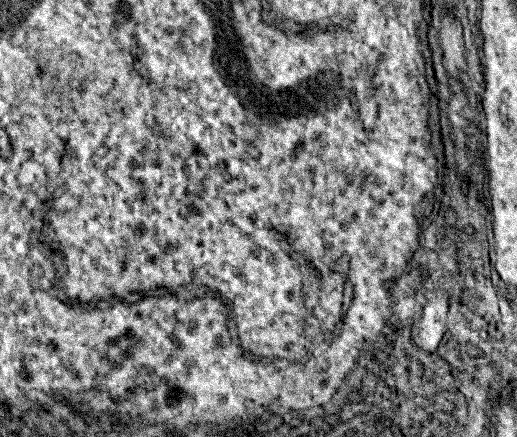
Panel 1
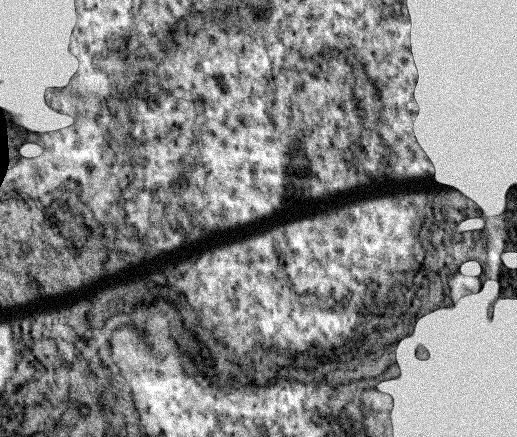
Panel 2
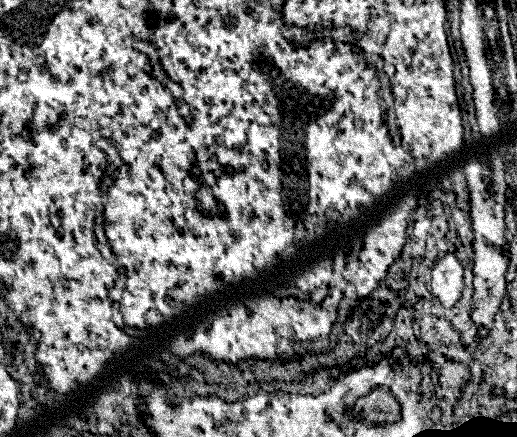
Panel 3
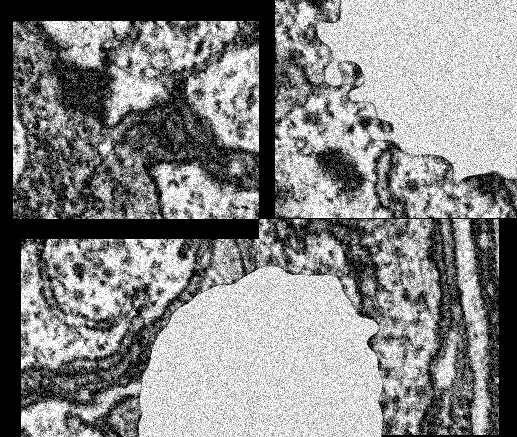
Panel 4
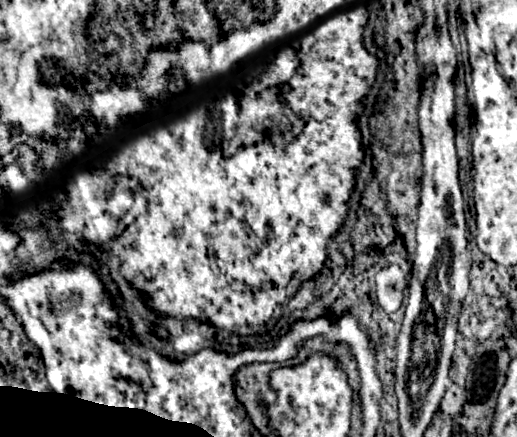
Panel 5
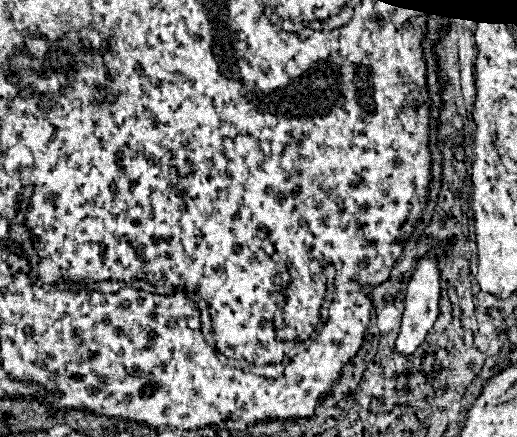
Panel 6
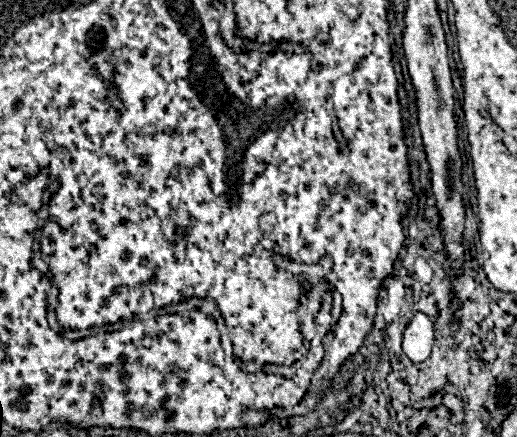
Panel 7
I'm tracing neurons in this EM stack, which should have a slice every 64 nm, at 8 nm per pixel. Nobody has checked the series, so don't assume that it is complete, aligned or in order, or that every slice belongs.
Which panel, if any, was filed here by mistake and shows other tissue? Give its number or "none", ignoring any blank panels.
none

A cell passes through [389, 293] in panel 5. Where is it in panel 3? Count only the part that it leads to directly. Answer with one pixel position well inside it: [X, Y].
[448, 276]

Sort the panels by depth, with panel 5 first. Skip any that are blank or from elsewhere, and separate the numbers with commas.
5, 2, 4, 3, 7, 1, 6

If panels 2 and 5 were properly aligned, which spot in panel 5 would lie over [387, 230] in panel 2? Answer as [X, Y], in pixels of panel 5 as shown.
[317, 228]

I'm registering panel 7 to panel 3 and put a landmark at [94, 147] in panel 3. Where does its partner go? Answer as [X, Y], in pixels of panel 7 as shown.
[40, 172]

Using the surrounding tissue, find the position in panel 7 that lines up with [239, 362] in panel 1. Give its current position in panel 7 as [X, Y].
[234, 380]

